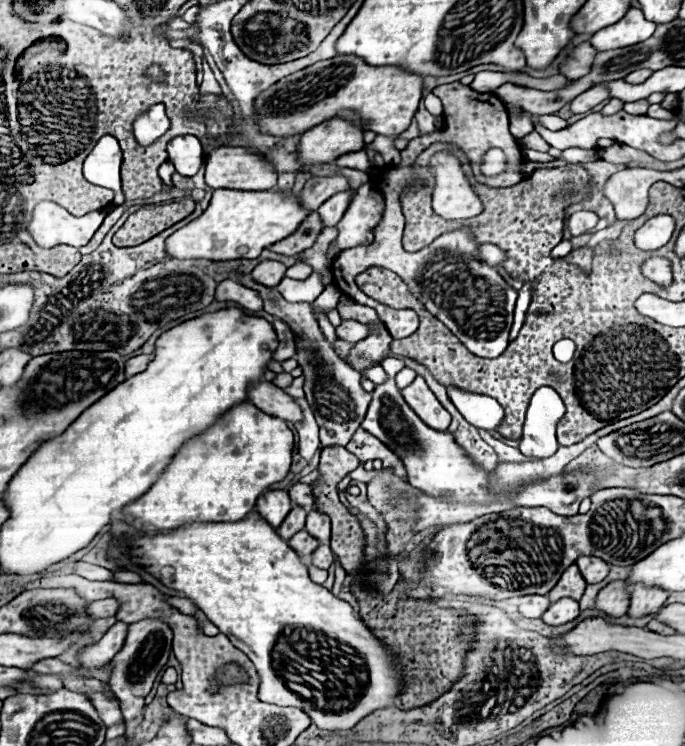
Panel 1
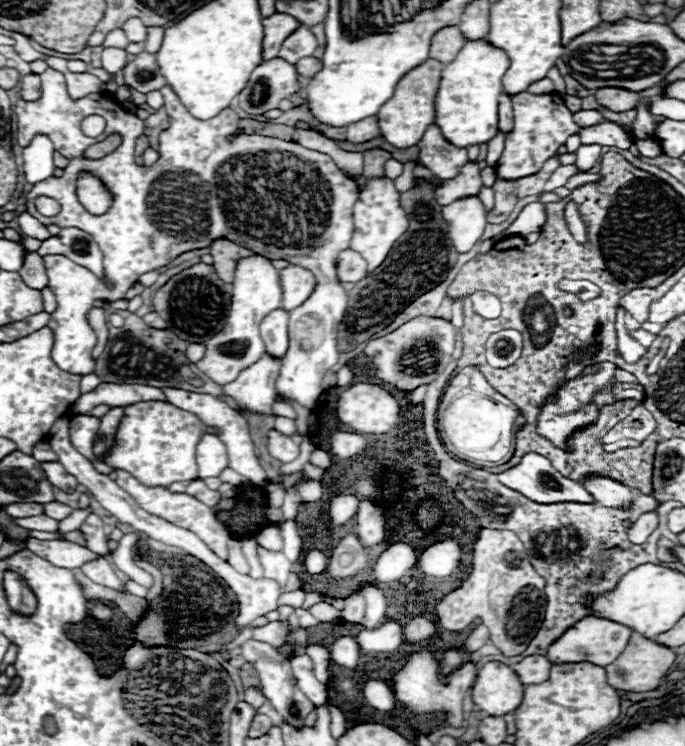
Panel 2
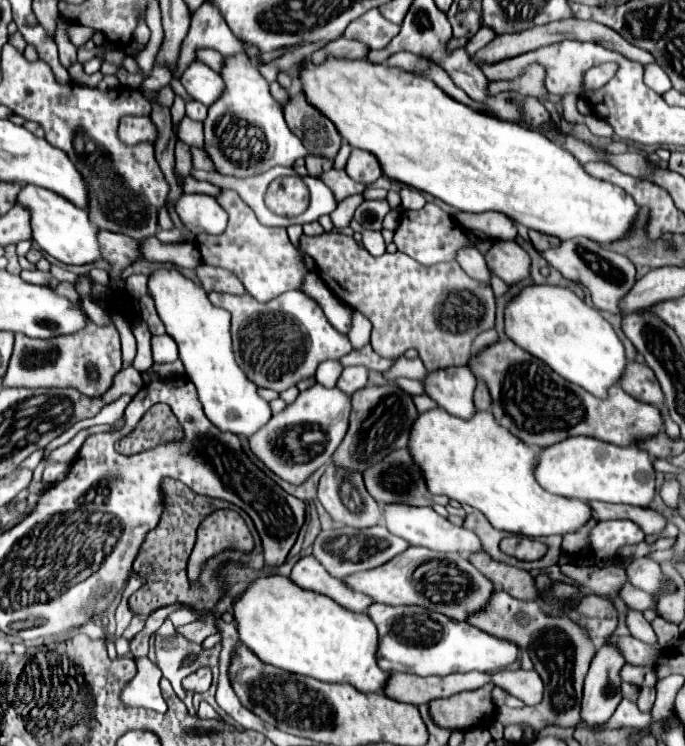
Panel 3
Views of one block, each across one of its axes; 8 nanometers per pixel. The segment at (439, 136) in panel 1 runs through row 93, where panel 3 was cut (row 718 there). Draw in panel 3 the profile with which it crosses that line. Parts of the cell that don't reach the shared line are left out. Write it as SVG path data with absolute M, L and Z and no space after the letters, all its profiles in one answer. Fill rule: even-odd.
M492 684L478 690L458 692L450 698L438 698L430 702L430 712L436 724L450 730L470 730L472 726L488 726L494 716L494 704L490 698ZM486 718L486 722L480 722Z

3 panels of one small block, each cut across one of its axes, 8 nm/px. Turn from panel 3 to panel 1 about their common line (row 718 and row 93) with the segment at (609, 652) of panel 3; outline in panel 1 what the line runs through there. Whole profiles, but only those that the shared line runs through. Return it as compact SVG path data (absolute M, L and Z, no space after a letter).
M596 86L596 88L590 88L586 92L582 92L580 96L576 96L572 102L570 102L570 112L572 114L584 114L588 112L590 108L594 108L596 104L600 104L602 100L610 98L608 90L602 88L602 86Z

